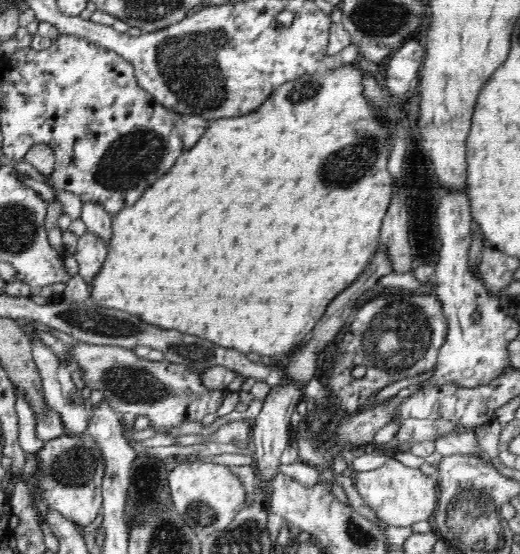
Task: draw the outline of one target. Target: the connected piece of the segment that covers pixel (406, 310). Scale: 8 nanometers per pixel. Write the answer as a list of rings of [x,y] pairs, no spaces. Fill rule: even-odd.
[[[387,287],[381,295],[366,300],[356,314],[351,318],[347,326],[345,335],[341,342],[336,345],[338,353],[343,356],[333,368],[329,377],[328,388],[331,390],[331,397],[334,404],[342,414],[353,414],[357,407],[369,400],[373,394],[383,390],[385,386],[403,380],[403,378],[413,378],[424,374],[436,366],[436,361],[441,349],[447,338],[448,324],[442,311],[442,302],[435,293],[426,295],[414,295],[412,291],[398,287]],[[357,366],[367,367],[366,374],[355,379],[353,370]]]

